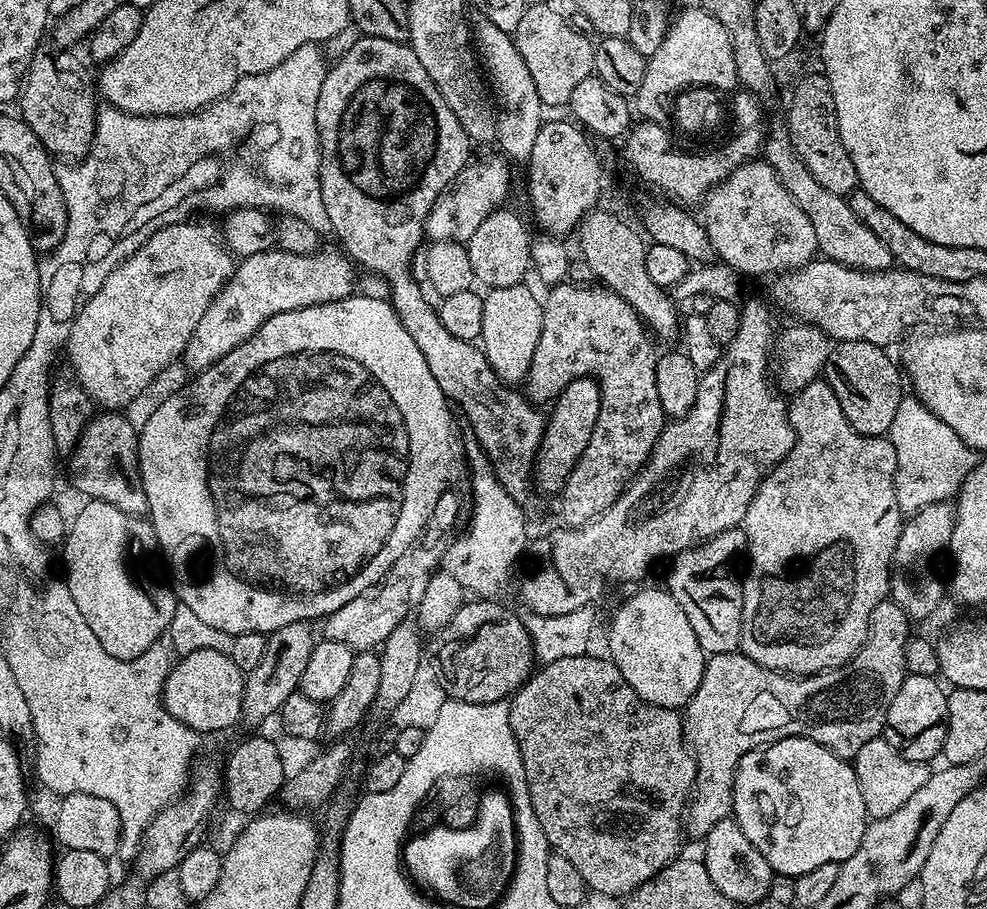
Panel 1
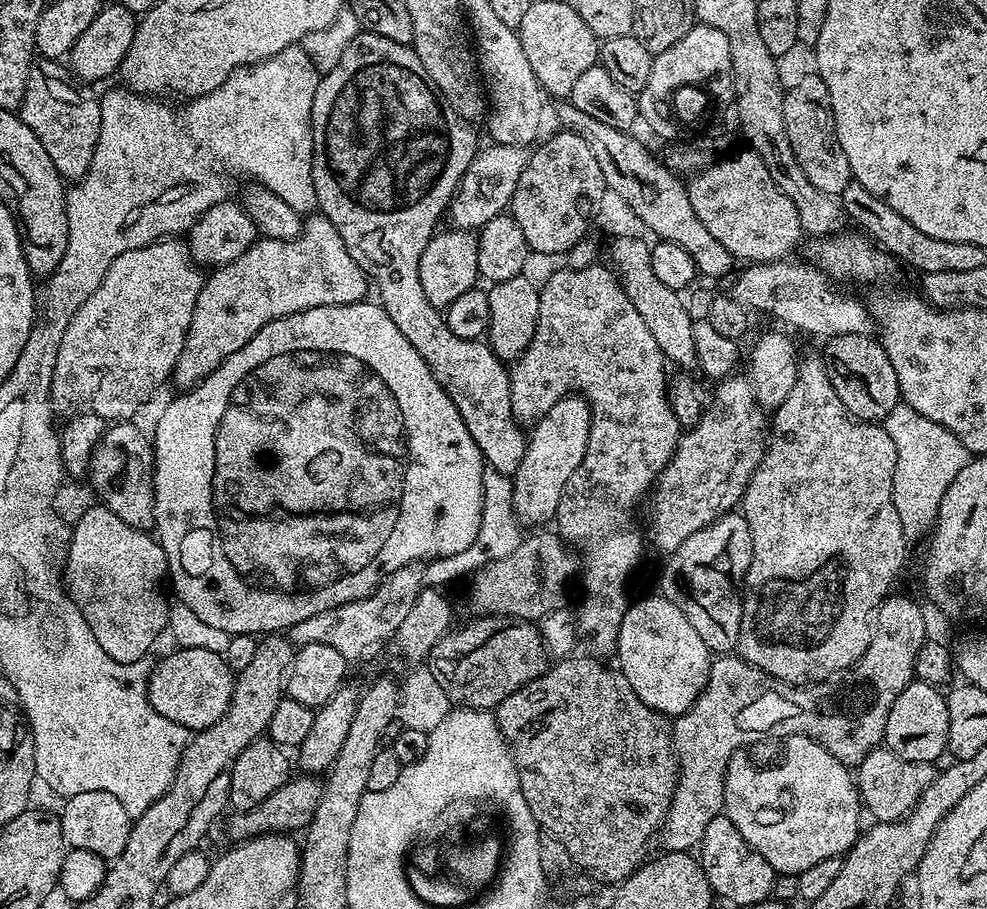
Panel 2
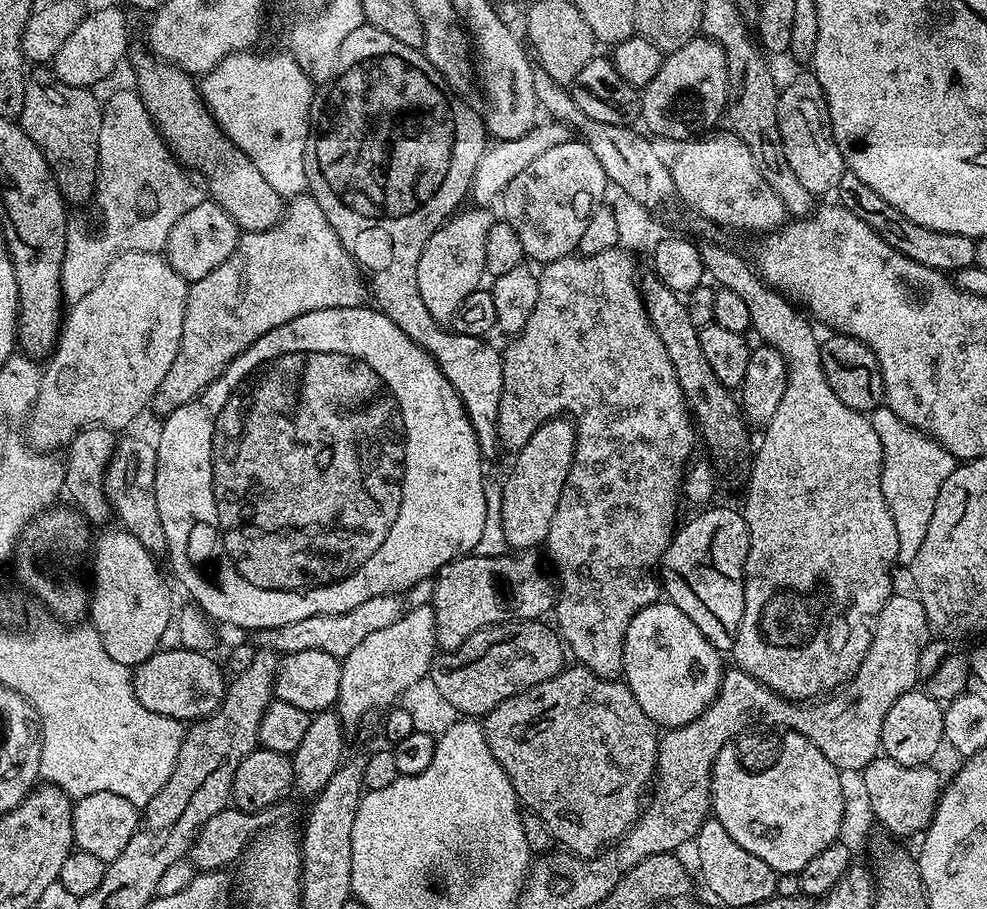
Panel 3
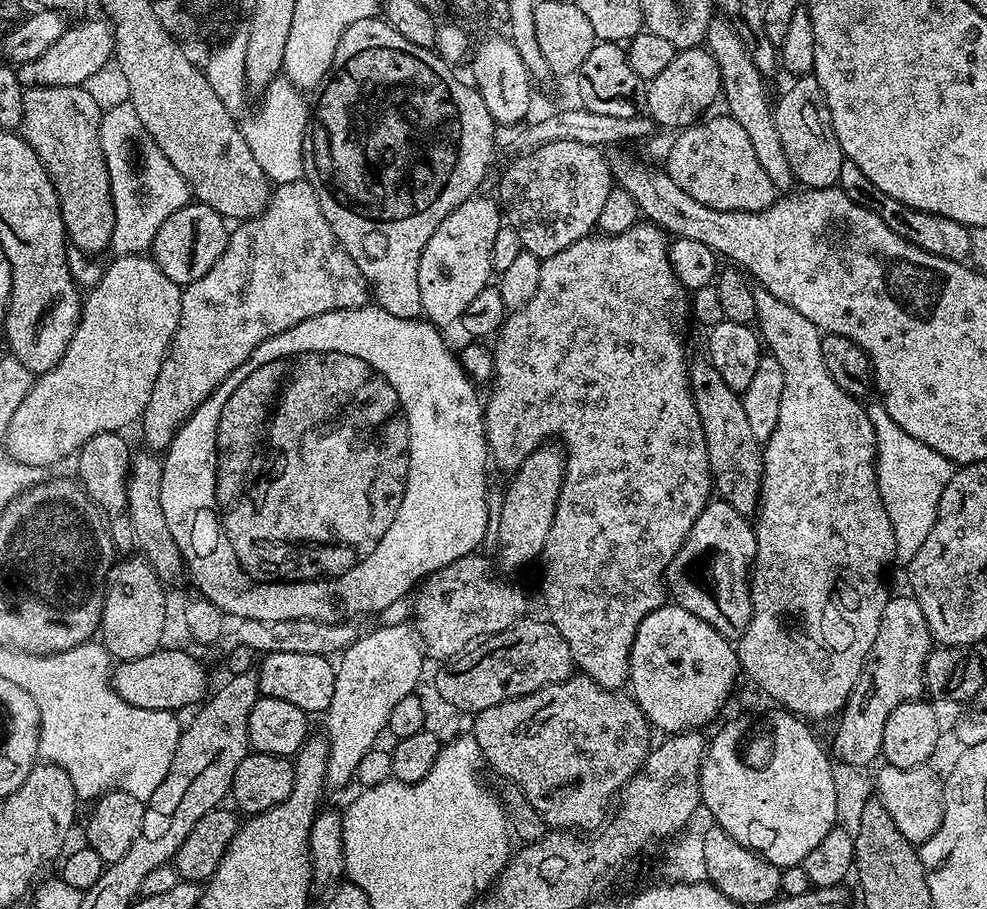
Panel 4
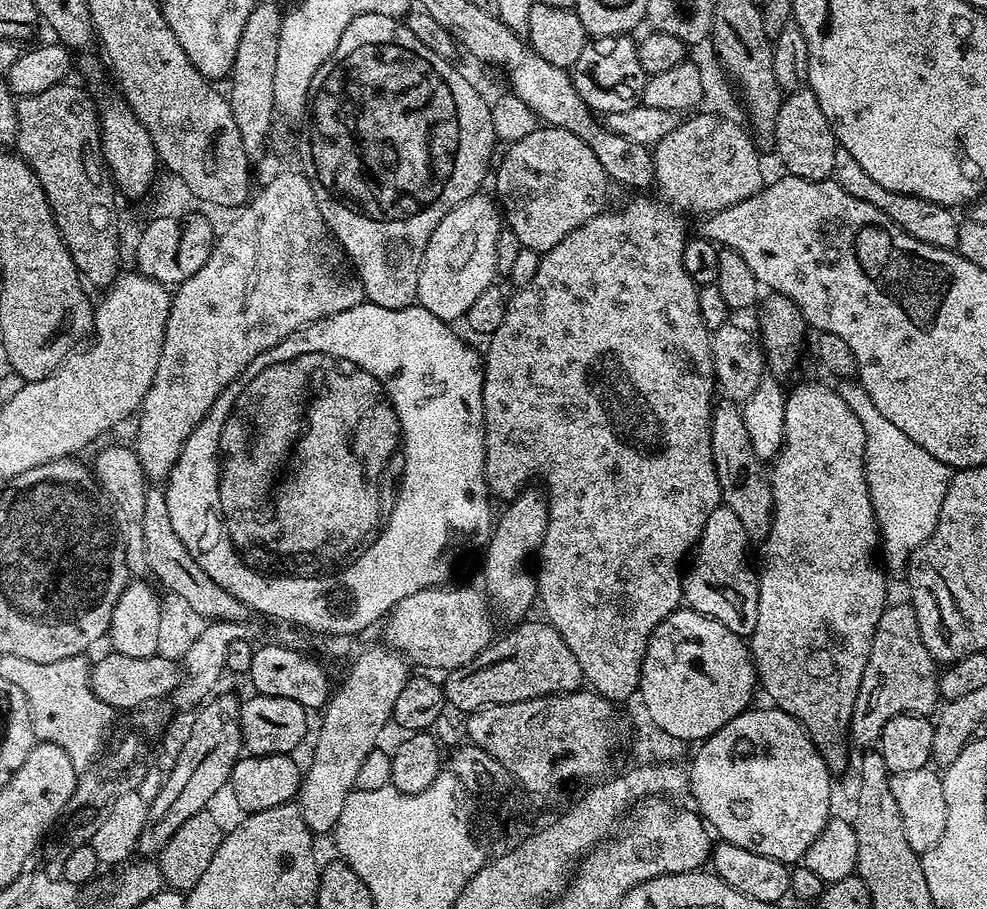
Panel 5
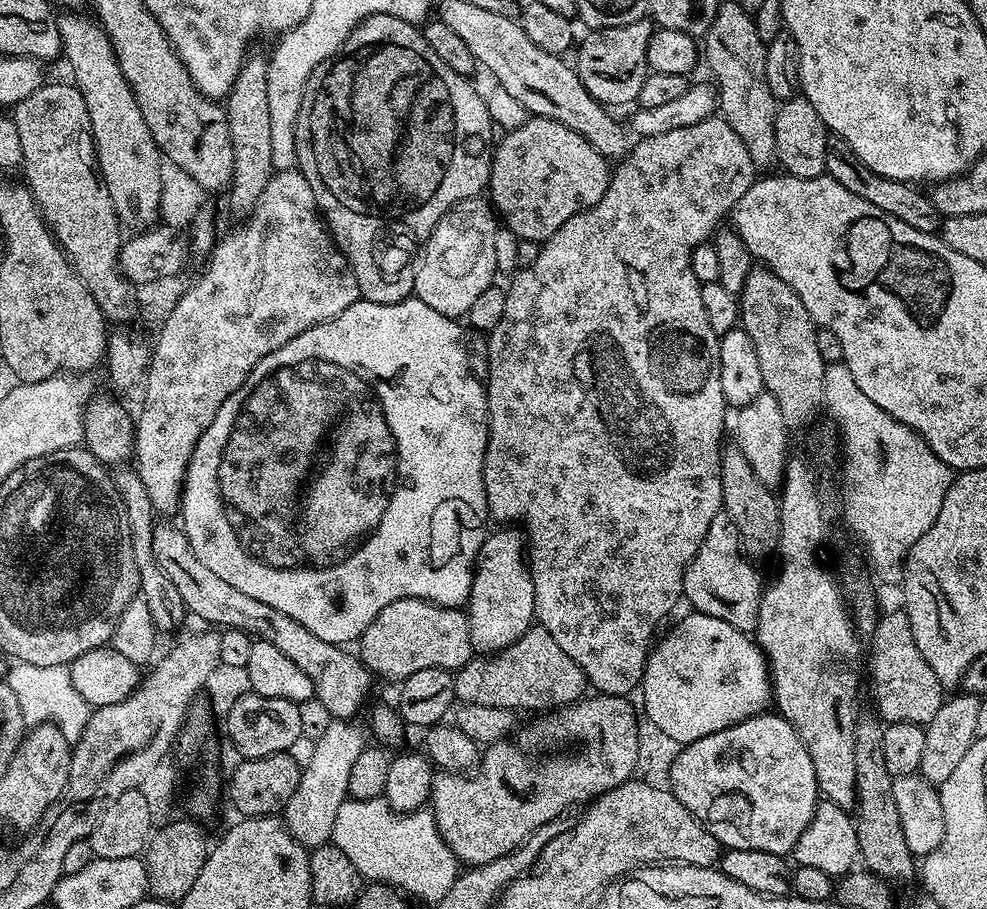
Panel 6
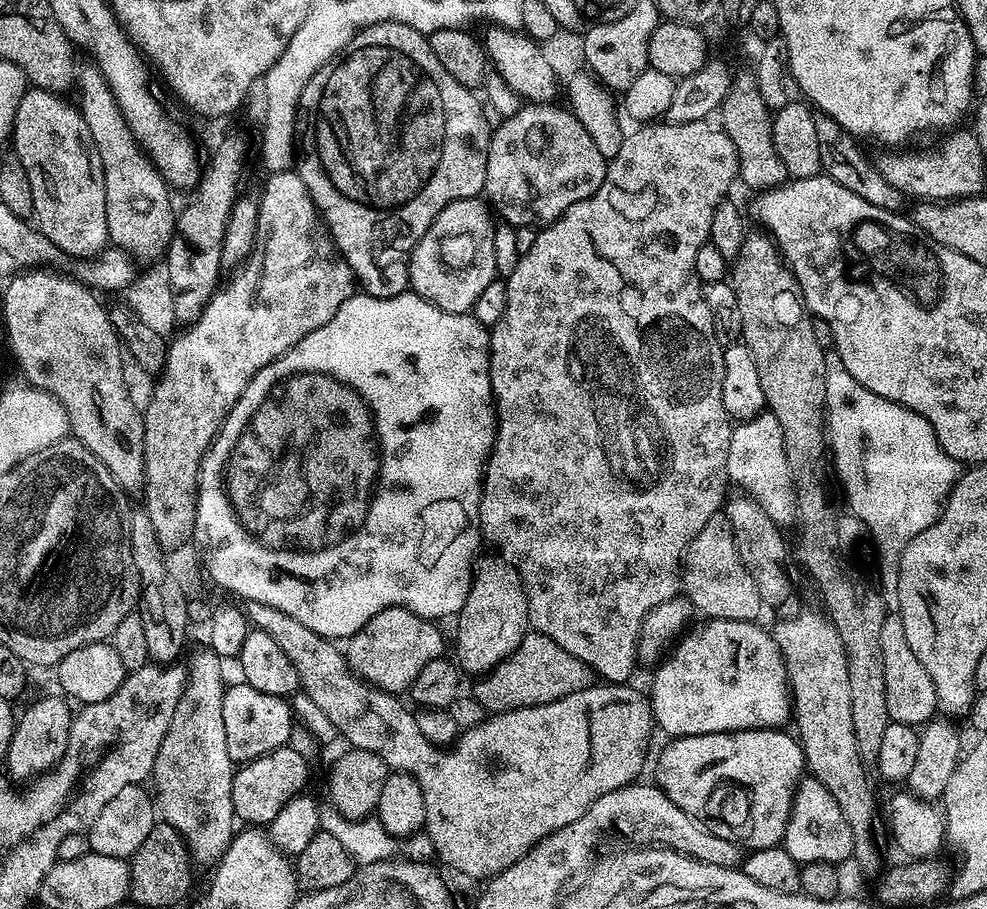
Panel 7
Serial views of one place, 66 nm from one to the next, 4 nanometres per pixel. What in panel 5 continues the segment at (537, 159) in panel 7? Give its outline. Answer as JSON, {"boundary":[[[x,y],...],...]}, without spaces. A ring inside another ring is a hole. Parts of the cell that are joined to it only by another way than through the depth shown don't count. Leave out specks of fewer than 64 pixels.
{"boundary":[[[537,126],[532,133],[526,134],[521,140],[516,140],[507,145],[508,153],[504,156],[504,161],[500,164],[500,169],[495,169],[494,180],[496,176],[496,192],[495,199],[498,201],[498,207],[502,213],[503,223],[518,238],[521,248],[529,248],[539,254],[549,252],[554,246],[558,246],[558,242],[562,242],[562,238],[566,238],[566,234],[570,234],[574,230],[578,230],[578,226],[582,226],[586,222],[590,222],[590,218],[594,218],[599,212],[605,211],[608,200],[608,188],[610,189],[610,181],[606,170],[602,170],[602,162],[598,162],[598,158],[594,154],[594,150],[590,150],[590,146],[582,138],[578,138],[578,134],[574,134],[565,128],[553,128],[551,126]]]}

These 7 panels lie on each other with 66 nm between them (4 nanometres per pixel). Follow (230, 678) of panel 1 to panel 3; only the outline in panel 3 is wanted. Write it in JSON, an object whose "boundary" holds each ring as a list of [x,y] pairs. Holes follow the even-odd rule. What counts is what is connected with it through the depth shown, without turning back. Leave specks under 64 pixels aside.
{"boundary":[[[179,646],[166,648],[146,658],[146,662],[136,665],[132,672],[132,685],[138,702],[142,702],[146,710],[154,710],[154,714],[162,714],[181,722],[202,720],[218,710],[226,687],[225,669],[221,665],[220,669],[211,660],[213,657],[209,653]]]}

